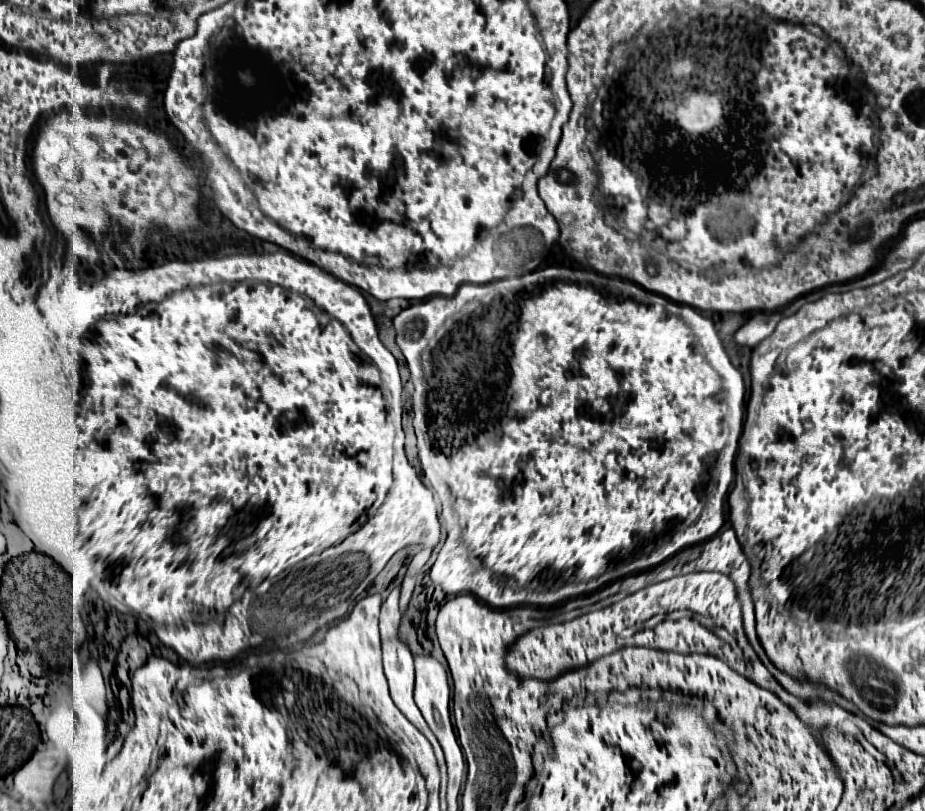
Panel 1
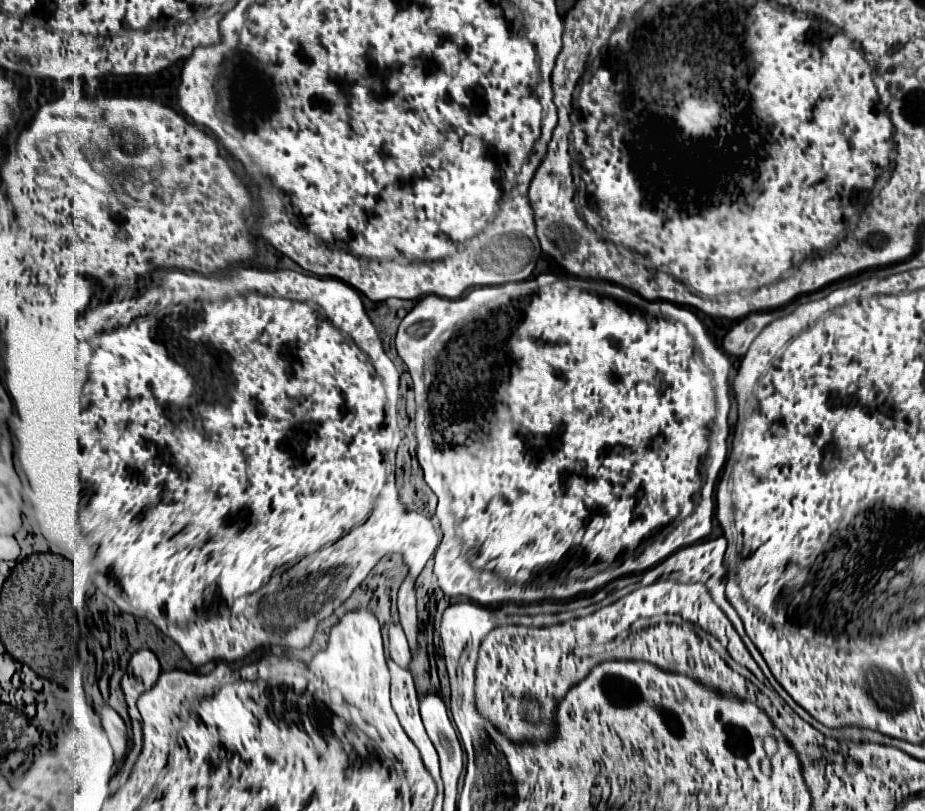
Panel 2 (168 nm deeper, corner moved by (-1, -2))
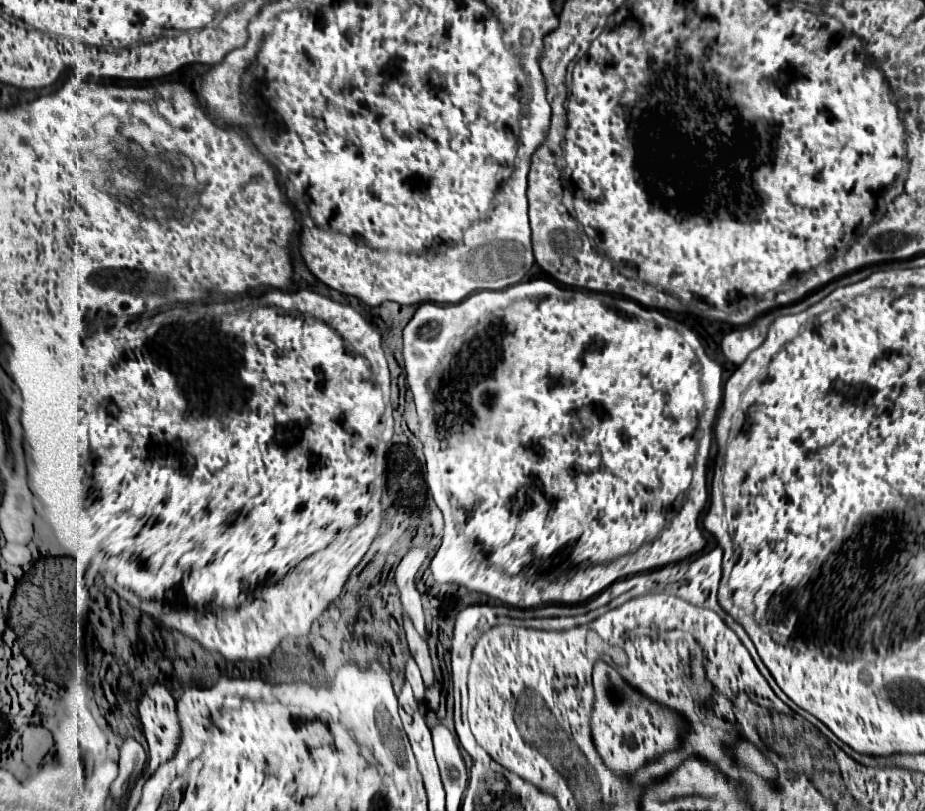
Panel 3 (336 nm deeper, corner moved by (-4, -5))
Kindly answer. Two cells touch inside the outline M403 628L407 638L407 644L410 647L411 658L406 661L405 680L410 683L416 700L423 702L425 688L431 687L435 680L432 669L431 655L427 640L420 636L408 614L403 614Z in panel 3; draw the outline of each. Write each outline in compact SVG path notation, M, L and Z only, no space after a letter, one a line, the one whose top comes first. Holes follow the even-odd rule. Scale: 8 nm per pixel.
M403 614L403 624L405 636L408 640L407 644L410 647L410 653L412 655L411 658L415 659L416 664L420 668L425 688L431 687L435 677L432 669L431 655L429 655L428 645L426 643L428 639L420 636L420 632L416 630L408 614Z
M413 658L408 659L405 666L405 680L410 683L410 686L412 686L416 700L422 703L425 692L425 684L421 676L420 668Z

